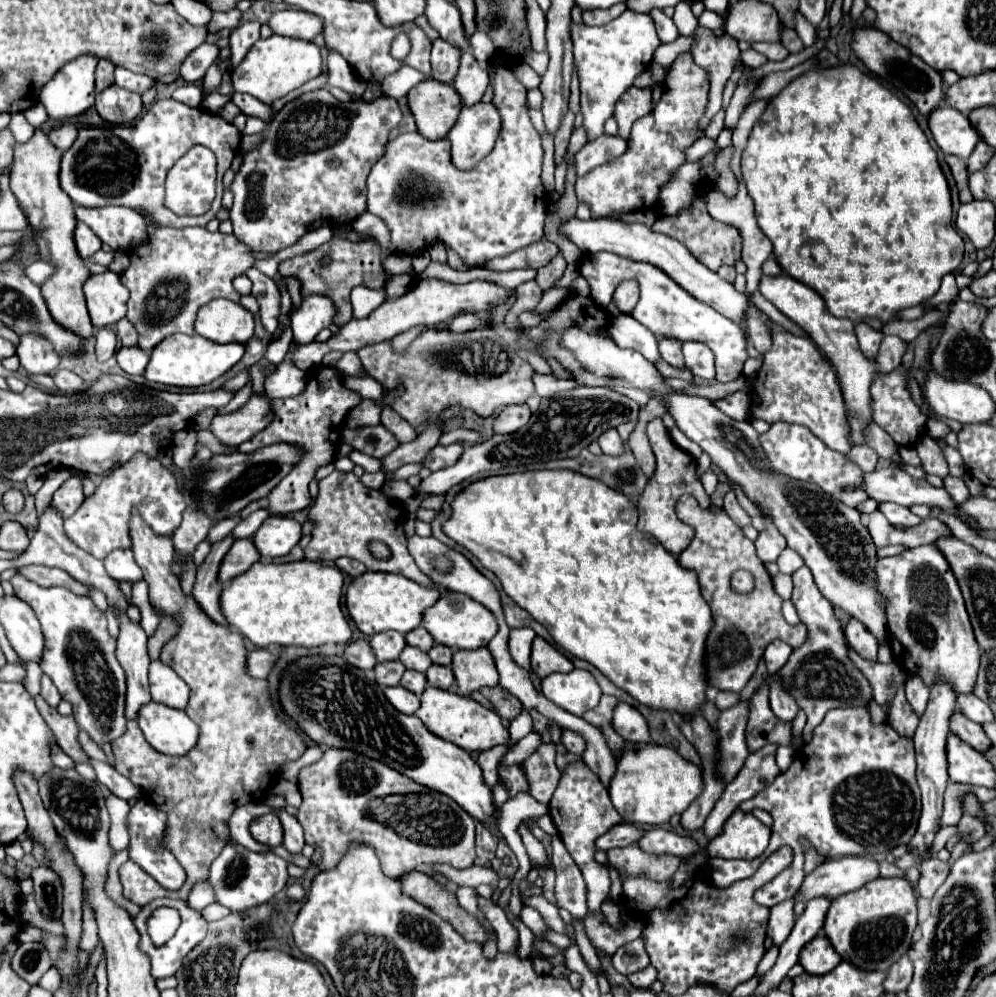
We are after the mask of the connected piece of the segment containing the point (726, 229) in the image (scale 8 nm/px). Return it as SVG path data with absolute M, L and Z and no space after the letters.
M704 192L698 194L692 210L686 210L686 212L680 212L678 216L664 216L660 220L656 220L656 224L652 226L652 230L656 232L662 232L666 236L672 236L676 238L678 242L682 242L694 258L698 258L704 266L708 266L710 270L718 270L722 264L734 264L736 260L740 260L740 248L742 248L742 238L740 238L740 232L730 226L730 224L724 224L724 222L716 222L708 210L706 210L706 196Z

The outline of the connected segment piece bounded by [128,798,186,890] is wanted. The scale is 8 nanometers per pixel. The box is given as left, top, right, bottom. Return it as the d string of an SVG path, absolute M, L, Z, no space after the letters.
M140 798L130 808L130 814L128 814L128 834L130 834L128 854L130 854L130 860L136 862L140 868L144 868L164 888L176 890L184 884L186 874L184 874L184 868L176 862L176 858L172 858L170 850L164 850L166 830L168 830L168 816L162 810L156 810L156 806L152 806L152 802L148 802L146 798Z

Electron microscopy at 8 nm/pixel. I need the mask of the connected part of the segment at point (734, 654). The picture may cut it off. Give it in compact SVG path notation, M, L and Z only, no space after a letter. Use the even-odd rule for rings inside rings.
M684 494L676 502L676 516L694 528L694 538L690 546L678 554L678 562L698 574L702 596L710 604L714 616L714 628L706 644L708 684L718 690L740 692L756 672L758 660L772 640L778 638L796 648L806 642L808 628L804 624L792 626L784 620L780 610L782 598L774 592L772 578L768 576L764 562L756 556L754 542L742 534L724 510L712 512L710 508L700 508L696 498ZM736 570L752 572L754 588L748 594L738 594L732 590L730 578Z

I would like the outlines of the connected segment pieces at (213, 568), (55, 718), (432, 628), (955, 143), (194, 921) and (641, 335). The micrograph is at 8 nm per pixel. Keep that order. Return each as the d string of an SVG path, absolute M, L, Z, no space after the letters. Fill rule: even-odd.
M228 534L228 538L214 542L210 554L206 556L206 560L200 564L200 568L196 570L196 580L194 580L194 590L192 596L196 598L196 602L200 602L202 610L218 624L226 624L220 606L218 606L218 598L220 598L220 582L216 578L218 574L218 566L222 562L222 558L226 556L226 552L230 550L230 546L234 544L234 536Z
M36 696L36 708L40 710L42 718L48 722L50 730L54 732L58 746L74 760L74 762L90 762L90 756L82 750L80 742L78 742L78 724L74 720L74 716L62 716L56 712L56 708L50 708L42 696Z
M456 592L442 596L434 606L430 606L424 612L422 626L432 634L432 638L438 644L444 644L454 650L476 650L476 648L488 646L488 642L492 640L492 636L498 630L494 616L488 614L488 610L482 604L474 602L466 594L456 594Z
M938 106L928 114L928 126L940 150L944 154L954 154L968 158L978 144L978 132L968 122L968 116L952 110L950 106Z
M158 898L156 902L152 902L152 904L148 904L148 906L142 906L140 912L138 912L132 920L136 922L136 930L138 930L138 934L140 934L140 950L144 950L144 954L148 954L148 958L150 958L150 966L152 966L152 976L154 976L154 980L162 980L162 978L174 976L174 974L178 972L178 968L182 966L182 960L188 956L188 952L190 952L194 946L198 946L198 944L204 940L206 930L208 930L204 916L202 916L198 910L190 908L190 906L188 906L188 900ZM156 906L172 906L172 908L178 908L178 912L180 912L180 916L182 916L182 924L180 924L180 928L176 930L176 936L172 936L172 938L170 938L166 944L162 944L162 946L154 946L152 940L150 940L150 936L148 936L148 932L146 932L146 918L150 916L150 912L152 912Z
M620 314L620 316L612 318L608 332L616 340L618 346L628 346L632 350L638 350L650 362L660 358L660 354L658 354L658 340L650 334L648 328L644 328L632 316Z

